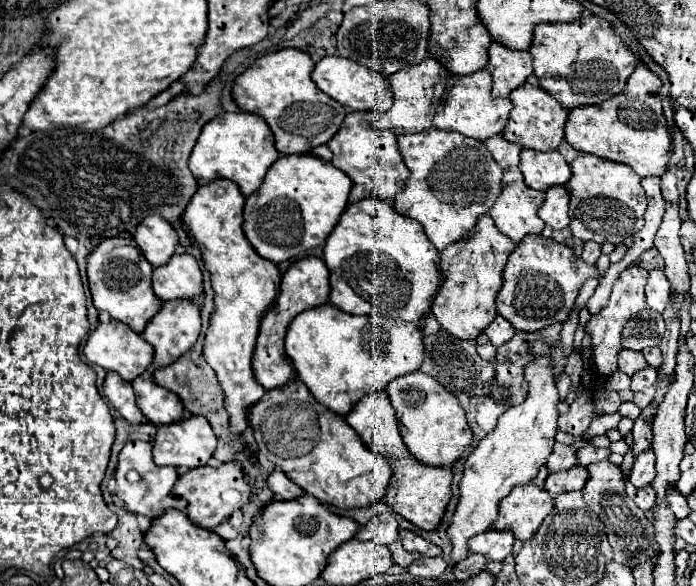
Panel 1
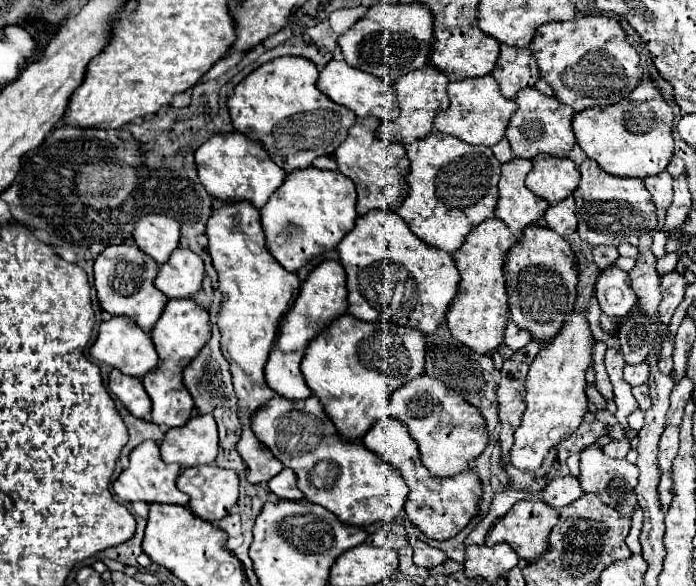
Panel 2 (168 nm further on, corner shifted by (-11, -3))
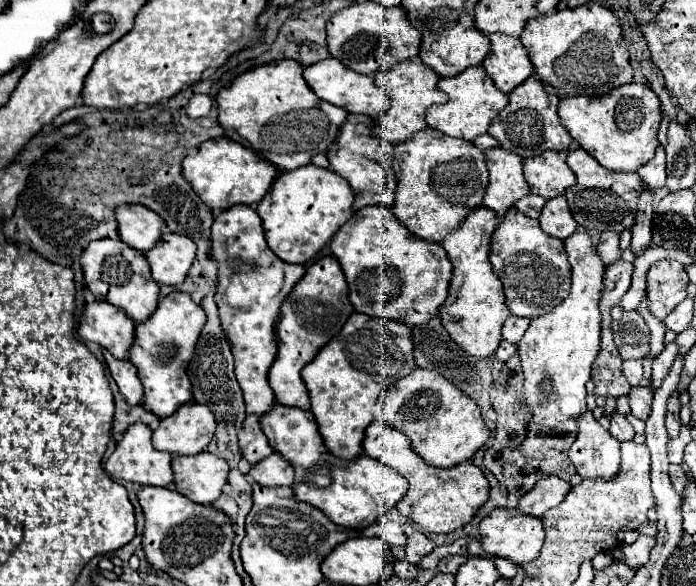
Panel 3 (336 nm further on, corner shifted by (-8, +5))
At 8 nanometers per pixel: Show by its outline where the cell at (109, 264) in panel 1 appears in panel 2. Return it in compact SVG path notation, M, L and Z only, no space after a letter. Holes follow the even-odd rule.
M111 245L95 259L95 289L101 307L111 315L131 317L145 333L149 333L155 321L161 317L167 297L155 289L153 281L159 273L159 265L135 245Z

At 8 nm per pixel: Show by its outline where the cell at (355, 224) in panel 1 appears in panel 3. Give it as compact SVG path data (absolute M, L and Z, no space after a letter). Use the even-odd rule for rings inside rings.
M368 205L352 215L330 241L332 255L340 261L356 311L402 321L408 327L428 323L448 295L450 261L444 247L412 237L392 211Z

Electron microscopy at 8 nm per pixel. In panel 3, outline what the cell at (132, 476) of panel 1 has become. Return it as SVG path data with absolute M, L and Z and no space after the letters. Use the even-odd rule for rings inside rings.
M132 423L122 439L116 443L114 453L110 455L110 459L106 461L106 471L114 477L114 479L126 479L126 481L134 481L140 485L158 485L158 487L168 487L172 485L172 469L170 469L170 455L166 451L156 451L152 447L152 429L144 423Z

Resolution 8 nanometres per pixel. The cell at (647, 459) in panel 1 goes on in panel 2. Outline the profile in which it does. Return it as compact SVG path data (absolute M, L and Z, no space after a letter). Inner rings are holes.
M679 427L665 429L659 441L659 455L657 455L657 467L661 475L671 469L671 461L675 459L677 449L679 449Z

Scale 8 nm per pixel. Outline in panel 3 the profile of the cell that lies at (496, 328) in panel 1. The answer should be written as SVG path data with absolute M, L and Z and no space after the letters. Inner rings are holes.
M510 315L510 317L506 319L504 327L502 327L502 337L504 337L506 341L510 341L510 343L516 345L516 343L524 337L528 325L530 325L530 319L528 319L528 317L514 317L514 315Z

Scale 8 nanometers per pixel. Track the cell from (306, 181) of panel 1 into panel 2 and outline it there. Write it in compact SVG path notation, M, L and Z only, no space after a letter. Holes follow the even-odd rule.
M317 167L291 171L285 183L261 209L261 223L269 253L287 269L297 271L323 251L335 249L355 227L357 193L349 177Z

